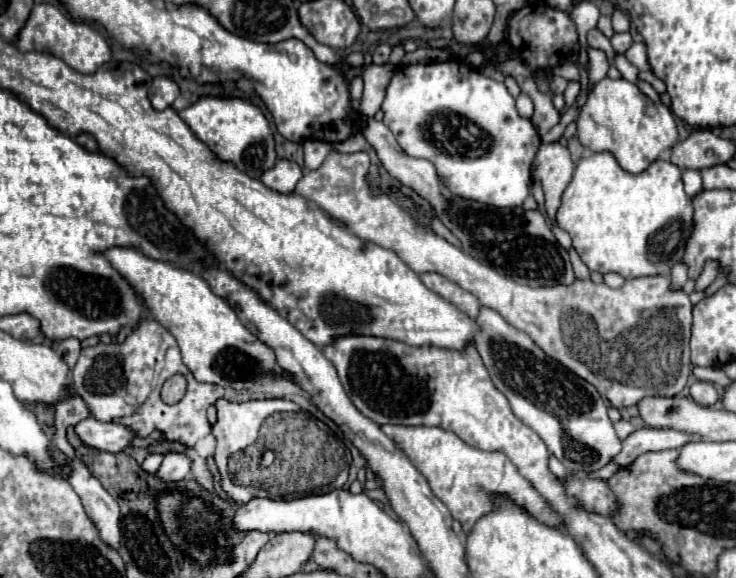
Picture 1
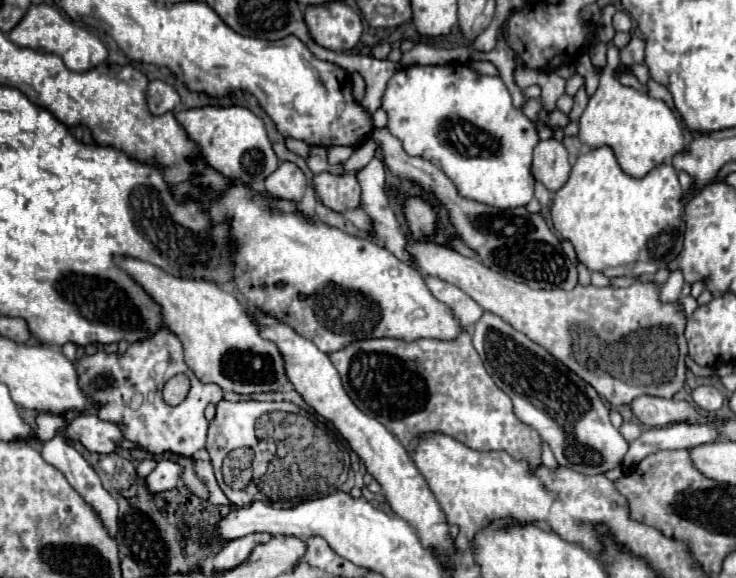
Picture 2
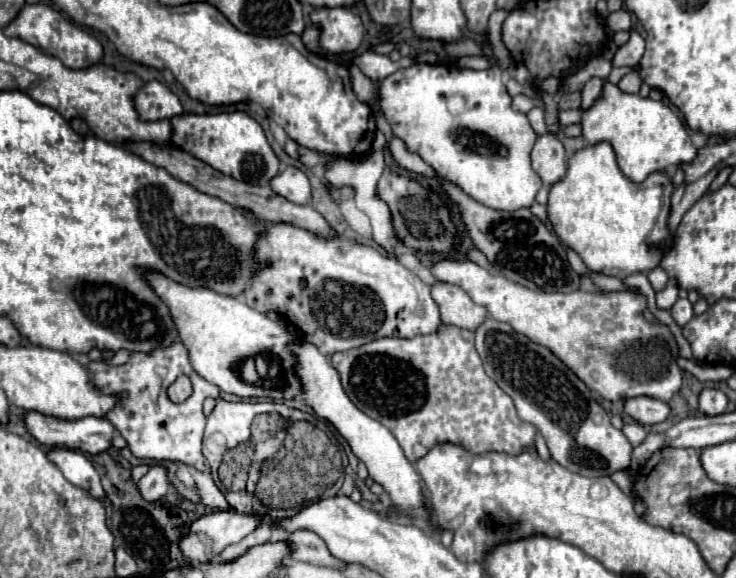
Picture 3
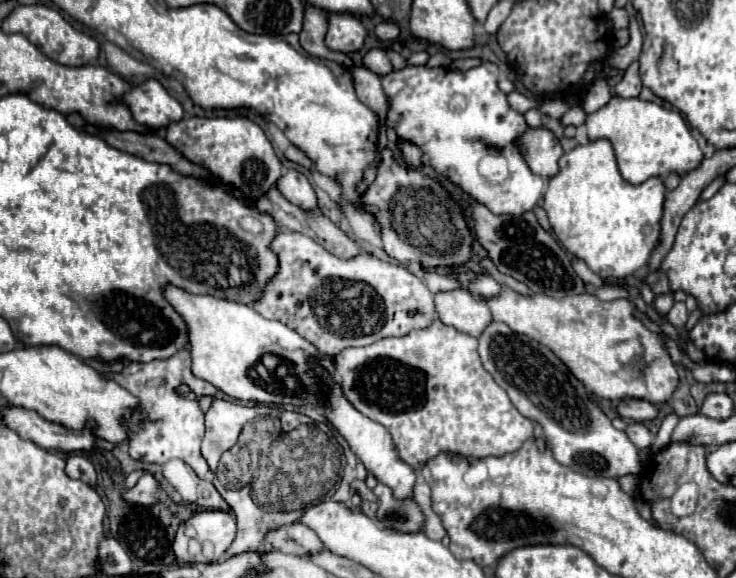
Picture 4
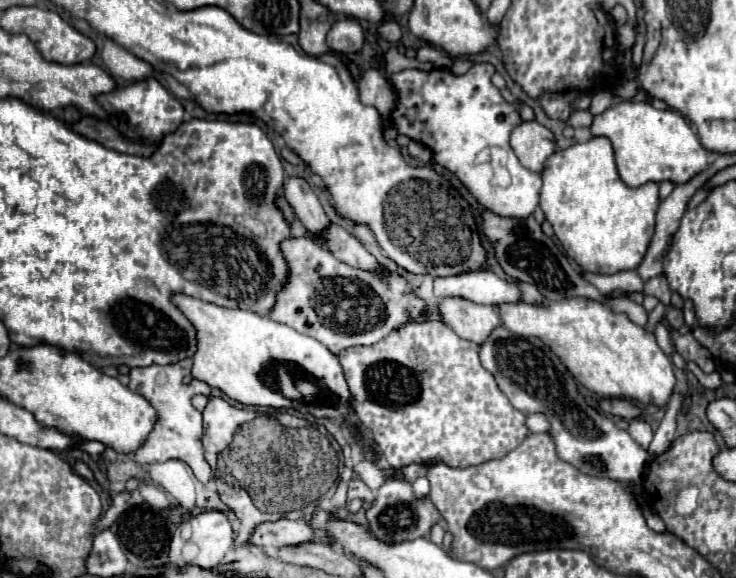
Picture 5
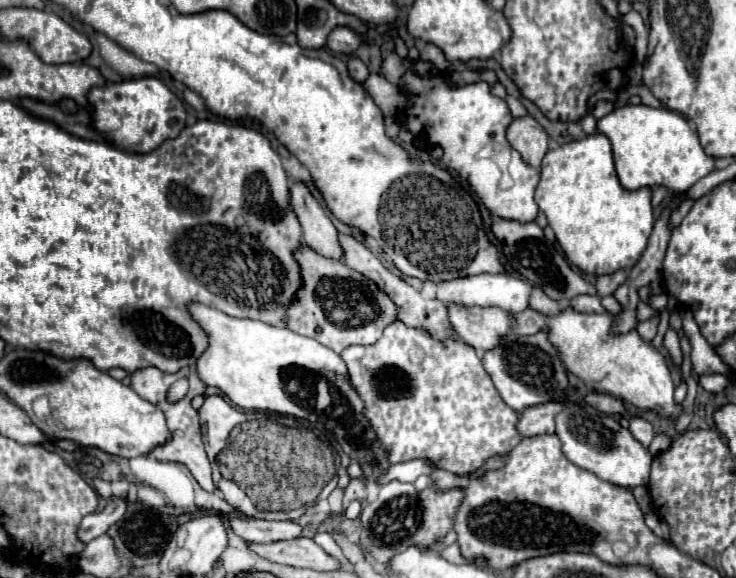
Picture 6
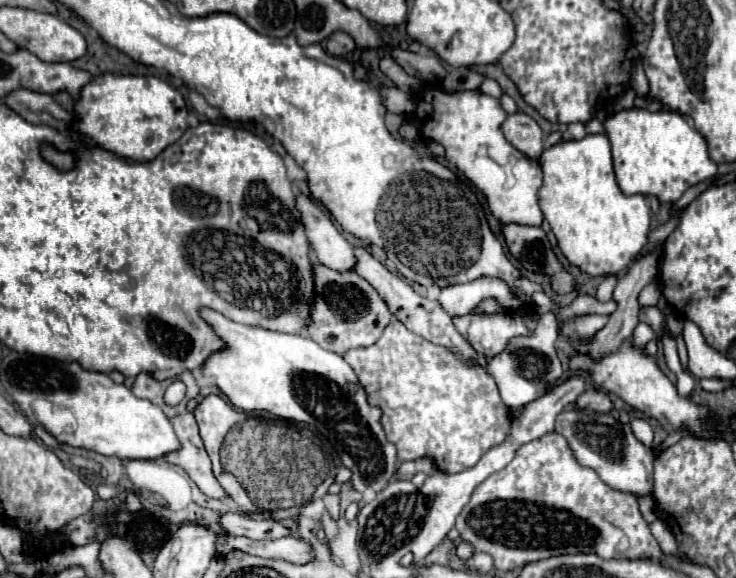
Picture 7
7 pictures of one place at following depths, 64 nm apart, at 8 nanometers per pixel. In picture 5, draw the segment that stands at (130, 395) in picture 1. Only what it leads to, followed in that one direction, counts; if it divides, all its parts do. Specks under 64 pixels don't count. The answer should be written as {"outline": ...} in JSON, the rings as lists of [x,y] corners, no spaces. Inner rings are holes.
{"outline":[[[180,360],[180,364],[166,364],[166,366],[152,364],[146,368],[130,368],[128,388],[144,396],[156,408],[158,414],[154,430],[148,434],[148,440],[144,440],[144,444],[134,452],[134,460],[140,464],[166,462],[172,458],[182,460],[192,468],[194,476],[206,484],[212,478],[212,470],[204,460],[202,452],[202,412],[198,412],[192,406],[190,398],[200,392],[210,392],[210,386],[196,378],[190,384],[184,384],[184,378],[190,374],[190,366],[192,360]]]}

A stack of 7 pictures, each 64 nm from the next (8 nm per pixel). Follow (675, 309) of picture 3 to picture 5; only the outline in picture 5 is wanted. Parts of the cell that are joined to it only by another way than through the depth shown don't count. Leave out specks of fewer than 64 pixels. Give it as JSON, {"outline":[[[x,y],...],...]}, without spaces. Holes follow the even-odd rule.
{"outline":[[[670,308],[668,314],[666,314],[666,320],[668,320],[668,324],[670,324],[672,328],[680,330],[682,324],[684,324],[684,314],[682,314],[680,308]]]}

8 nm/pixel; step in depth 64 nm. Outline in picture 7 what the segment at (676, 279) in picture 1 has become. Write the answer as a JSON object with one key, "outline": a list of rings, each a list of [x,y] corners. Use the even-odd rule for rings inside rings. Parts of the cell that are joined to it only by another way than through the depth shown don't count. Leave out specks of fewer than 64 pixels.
{"outline":[[[638,324],[634,334],[632,334],[634,346],[638,346],[638,348],[644,348],[652,338],[654,338],[654,330],[648,324]]]}

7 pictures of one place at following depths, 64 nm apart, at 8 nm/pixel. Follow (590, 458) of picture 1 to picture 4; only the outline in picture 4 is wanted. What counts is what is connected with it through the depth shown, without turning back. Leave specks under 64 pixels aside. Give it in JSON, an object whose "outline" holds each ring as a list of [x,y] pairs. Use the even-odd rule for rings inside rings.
{"outline":[[[490,322],[478,336],[478,354],[482,366],[506,390],[516,410],[542,426],[546,444],[560,464],[584,476],[606,478],[638,474],[642,470],[640,450],[628,440],[626,432],[612,426],[610,418],[592,400],[586,400],[584,384],[550,348],[528,336],[514,334],[502,322]]]}

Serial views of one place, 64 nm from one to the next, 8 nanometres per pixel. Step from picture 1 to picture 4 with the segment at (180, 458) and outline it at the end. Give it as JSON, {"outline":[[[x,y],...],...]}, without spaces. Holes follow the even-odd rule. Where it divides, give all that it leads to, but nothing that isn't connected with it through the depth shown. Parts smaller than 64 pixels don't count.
{"outline":[[[146,472],[138,480],[138,484],[134,488],[130,488],[130,490],[124,492],[124,500],[126,502],[134,502],[134,504],[146,504],[146,506],[150,506],[150,504],[158,502],[160,494],[162,494],[162,490],[160,490],[158,480],[154,478],[154,474]]]}

